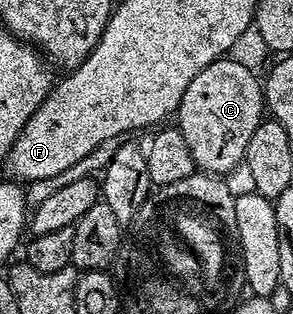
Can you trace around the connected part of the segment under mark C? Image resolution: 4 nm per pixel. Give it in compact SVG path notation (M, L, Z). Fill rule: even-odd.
M232 57L216 59L185 89L177 112L177 126L185 137L185 145L193 153L193 161L200 172L226 176L244 162L249 137L265 118L265 87L243 63ZM179 119L179 120L178 120Z

